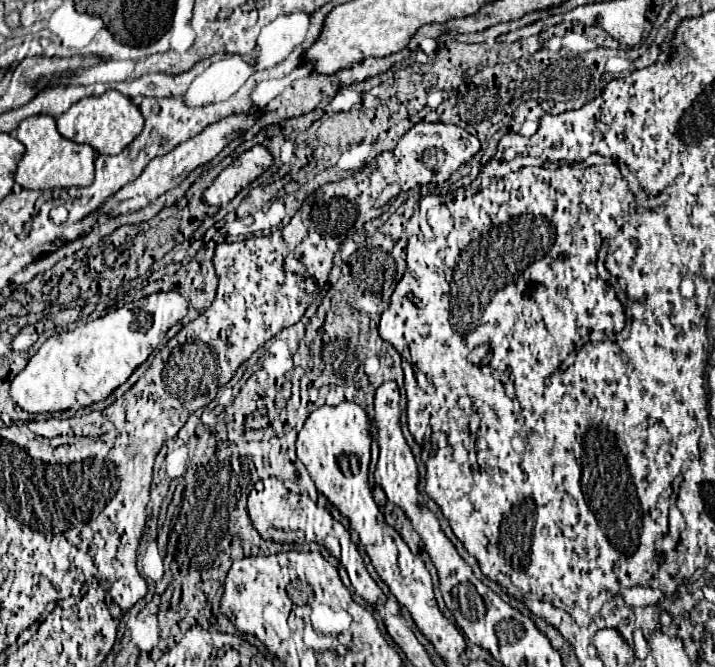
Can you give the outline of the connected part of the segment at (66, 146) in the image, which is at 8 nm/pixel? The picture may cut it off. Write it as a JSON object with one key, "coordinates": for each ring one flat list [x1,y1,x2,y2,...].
{"coordinates":[[37,114,23,120,15,128,15,138,25,144,25,154,17,166,15,182,27,190,55,190,89,186,95,178,93,172,93,148,87,144,75,144,57,132,55,118,49,114]]}

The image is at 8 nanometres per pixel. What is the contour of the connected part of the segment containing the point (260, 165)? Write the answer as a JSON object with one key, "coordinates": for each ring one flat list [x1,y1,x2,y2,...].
{"coordinates":[[253,146,251,150,243,152,227,166,215,182,205,190,203,200,207,204,227,204,237,196,237,192,257,180,263,172,267,172,273,164,273,156,265,146]]}

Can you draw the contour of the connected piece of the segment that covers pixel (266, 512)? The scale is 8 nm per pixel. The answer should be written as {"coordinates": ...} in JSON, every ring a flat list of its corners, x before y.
{"coordinates":[[277,478,259,480,249,492,247,510,249,510,249,518,255,530,261,534,263,540,288,544,316,541,324,545,332,556,340,559,341,533,349,533,349,531,335,520,326,508,318,506,307,495,293,494,289,488,283,486,281,480]]}

